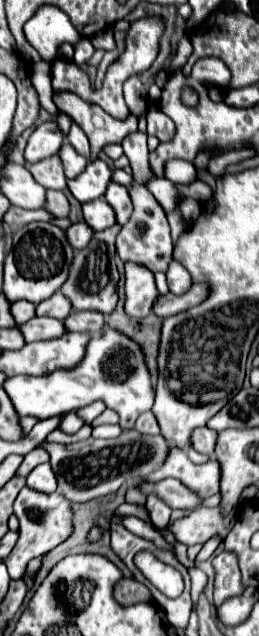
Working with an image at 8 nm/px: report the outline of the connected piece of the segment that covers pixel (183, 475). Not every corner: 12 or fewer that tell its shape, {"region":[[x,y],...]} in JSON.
{"region":[[170,446],[164,464],[148,482],[178,478],[196,494],[218,492],[220,466],[188,460],[182,448]]}

